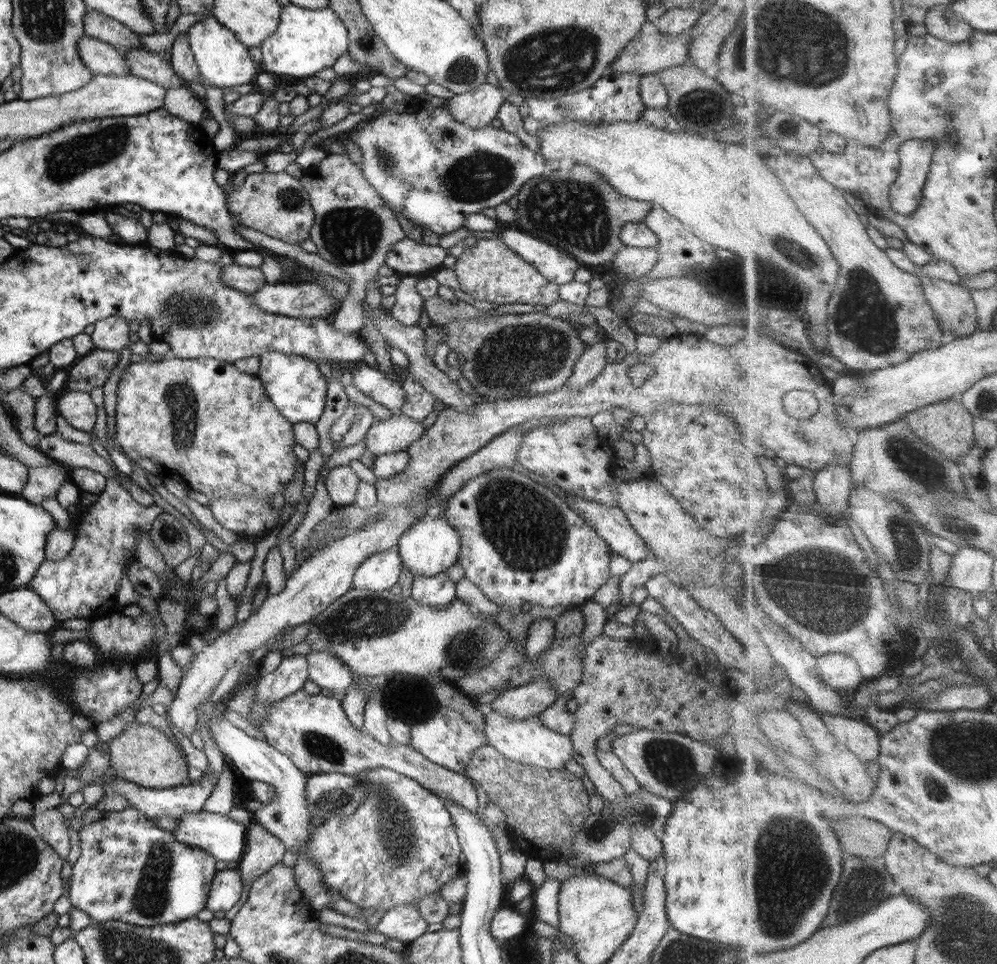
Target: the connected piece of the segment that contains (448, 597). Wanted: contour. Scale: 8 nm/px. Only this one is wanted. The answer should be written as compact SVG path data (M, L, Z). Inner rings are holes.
M440 571L431 577L416 575L412 582L411 597L428 606L443 607L457 598L455 586L447 571Z

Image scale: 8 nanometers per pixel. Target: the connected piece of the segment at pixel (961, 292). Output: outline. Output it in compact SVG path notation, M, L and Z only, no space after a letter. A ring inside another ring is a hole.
M922 276L922 278L927 297L930 299L937 316L939 316L939 320L941 320L941 327L946 332L946 334L951 336L956 334L957 338L960 338L973 335L975 332L980 330L981 326L979 321L978 305L976 299L972 296L971 289L967 289L964 285L961 286L960 284L956 284L948 280L938 280L937 278L932 278L931 276Z

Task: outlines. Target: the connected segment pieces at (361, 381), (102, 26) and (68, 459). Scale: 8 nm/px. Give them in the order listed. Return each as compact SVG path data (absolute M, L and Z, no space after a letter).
M354 361L350 364L352 383L364 395L391 410L394 415L402 415L402 406L406 402L403 387L388 379L376 367L371 367L363 361Z
M86 11L83 29L84 34L115 46L120 53L132 52L132 50L148 51L146 46L138 41L138 33L132 32L121 22L98 11Z
M58 434L52 436L42 436L39 441L39 450L50 459L62 464L70 465L74 468L84 468L102 474L104 477L120 480L122 473L112 468L104 458L98 456L92 447L76 442L68 442Z

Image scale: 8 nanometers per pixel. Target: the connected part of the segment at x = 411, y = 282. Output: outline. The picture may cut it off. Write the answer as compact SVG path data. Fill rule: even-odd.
M418 273L400 276L400 283L397 285L394 293L396 303L390 308L390 315L398 319L400 324L406 326L418 325L425 300L418 293L416 284L427 275Z

